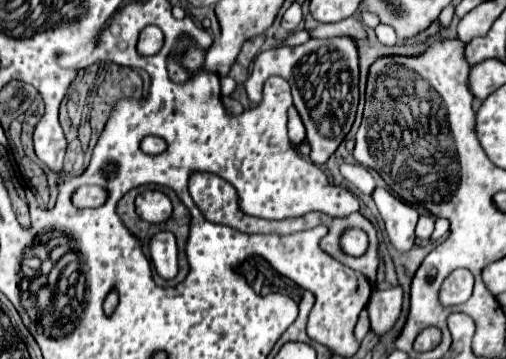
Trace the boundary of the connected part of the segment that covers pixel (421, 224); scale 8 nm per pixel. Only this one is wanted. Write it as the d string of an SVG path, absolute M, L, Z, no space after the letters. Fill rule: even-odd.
M422 215L418 219L418 225L416 225L416 237L420 237L422 241L428 241L432 231L434 231L434 217L432 215Z

